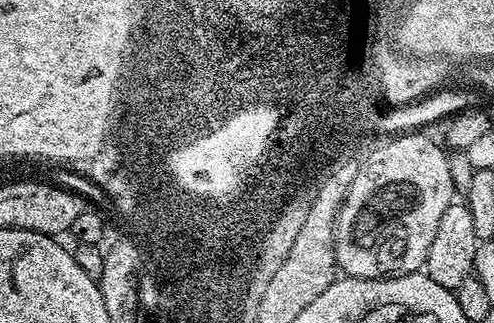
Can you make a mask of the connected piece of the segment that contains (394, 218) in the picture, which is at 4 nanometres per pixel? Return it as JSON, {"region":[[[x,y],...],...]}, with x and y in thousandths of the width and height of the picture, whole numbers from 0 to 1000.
{"region":[[[798,415],[725,514],[682,675],[682,824],[700,854],[800,861],[858,830],[889,684],[921,604],[903,458],[856,415]]]}

